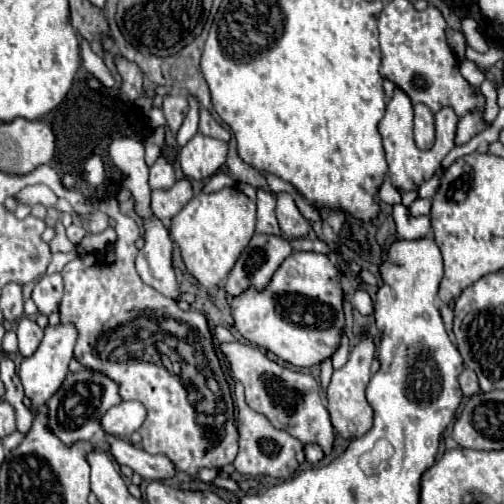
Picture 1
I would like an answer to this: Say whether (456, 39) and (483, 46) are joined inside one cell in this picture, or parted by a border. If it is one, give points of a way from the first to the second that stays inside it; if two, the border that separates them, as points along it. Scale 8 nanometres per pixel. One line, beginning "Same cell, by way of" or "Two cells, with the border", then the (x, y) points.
Two cells, with the border (462, 32), (466, 36), (468, 46)

